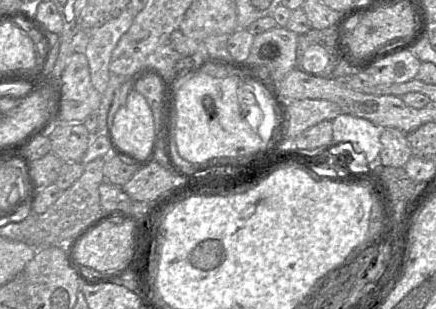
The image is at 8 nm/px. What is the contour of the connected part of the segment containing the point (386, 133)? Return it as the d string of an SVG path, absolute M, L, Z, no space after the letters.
M382 128L381 152L374 166L404 167L411 158L407 134L396 128Z

